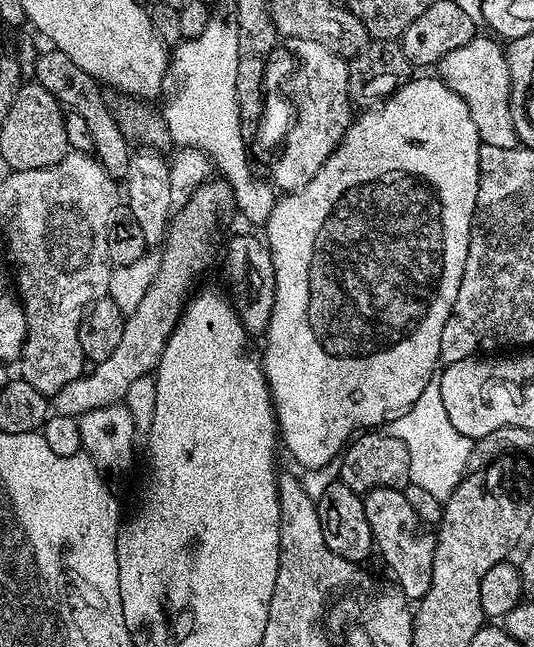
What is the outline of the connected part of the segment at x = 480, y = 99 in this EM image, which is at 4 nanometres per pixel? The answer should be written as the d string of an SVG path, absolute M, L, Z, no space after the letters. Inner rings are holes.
M477 34L466 46L450 50L450 54L440 59L438 76L447 88L454 90L454 94L466 102L466 106L470 106L470 116L478 126L481 144L514 148L517 147L518 139L514 114L510 114L510 70L507 59L502 58L501 41L488 36Z

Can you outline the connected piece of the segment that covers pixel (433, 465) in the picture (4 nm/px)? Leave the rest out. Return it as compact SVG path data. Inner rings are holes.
M433 378L426 390L422 390L420 397L399 413L398 419L389 419L386 431L388 435L401 440L410 454L411 483L422 486L443 502L465 479L474 441L466 434L458 434L458 430L454 430L454 422L450 422L450 417L446 415L446 406L442 406L441 398L440 381ZM431 396L432 400L428 400ZM399 420L404 424L399 424Z

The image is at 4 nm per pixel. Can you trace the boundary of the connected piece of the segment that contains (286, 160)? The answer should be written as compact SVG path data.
M297 40L294 47L296 60L300 63L292 76L292 104L296 107L296 121L288 137L285 140L283 137L280 157L270 175L271 183L284 194L305 188L315 178L326 158L330 158L342 142L348 125L354 119L354 104L348 96L349 61L316 40Z

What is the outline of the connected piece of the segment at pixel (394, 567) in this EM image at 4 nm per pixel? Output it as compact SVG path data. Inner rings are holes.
M371 488L363 493L362 499L366 510L366 522L370 522L375 551L378 556L380 552L381 558L388 563L393 576L391 579L400 589L400 593L409 602L419 602L426 590L430 590L436 549L435 535L431 531L420 532L421 520L399 488Z

